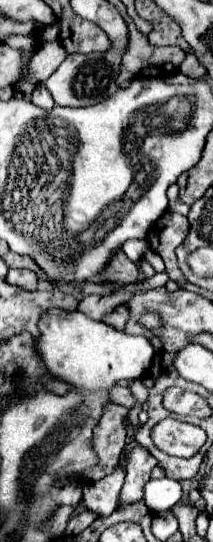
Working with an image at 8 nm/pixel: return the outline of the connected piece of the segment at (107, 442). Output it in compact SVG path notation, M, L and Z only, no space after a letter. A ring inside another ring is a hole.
M107 404L101 416L101 422L95 428L93 446L99 454L99 464L83 474L85 480L95 482L105 478L119 464L121 452L125 448L127 408L119 404Z

